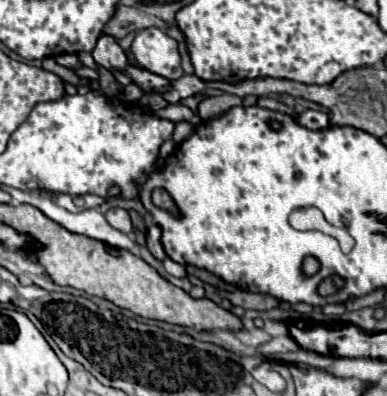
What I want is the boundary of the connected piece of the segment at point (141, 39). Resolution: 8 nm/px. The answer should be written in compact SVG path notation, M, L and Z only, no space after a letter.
M159 28L139 30L131 44L131 54L137 64L169 80L177 80L183 76L177 42Z

